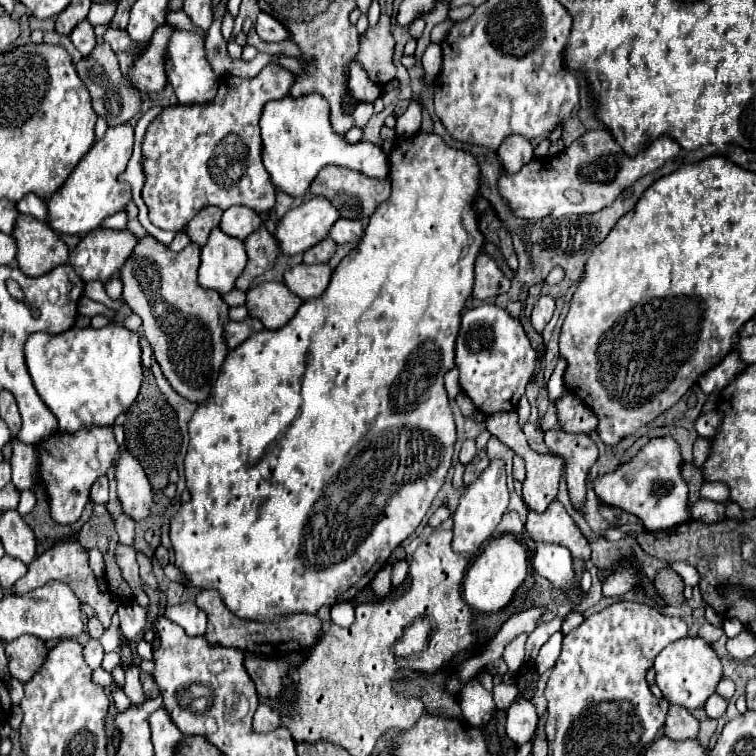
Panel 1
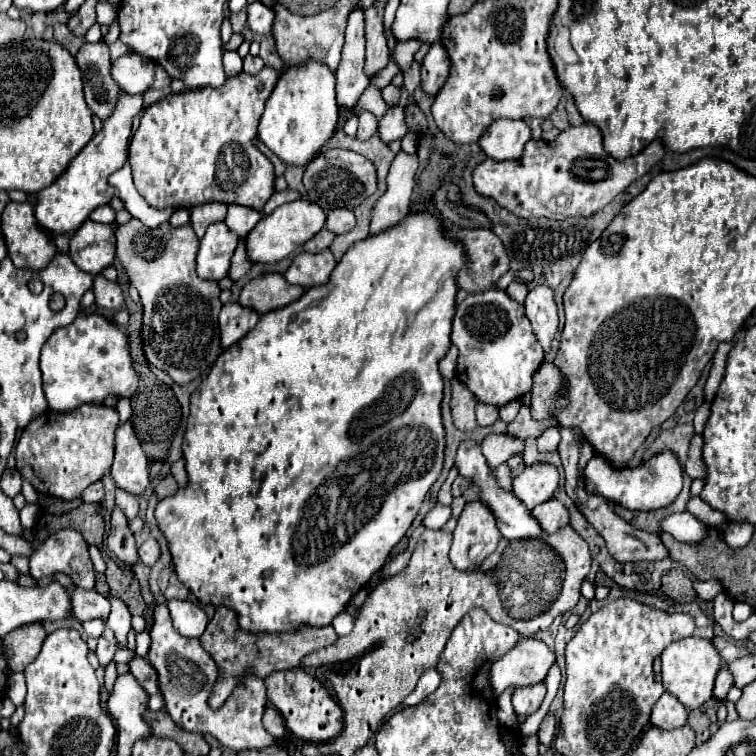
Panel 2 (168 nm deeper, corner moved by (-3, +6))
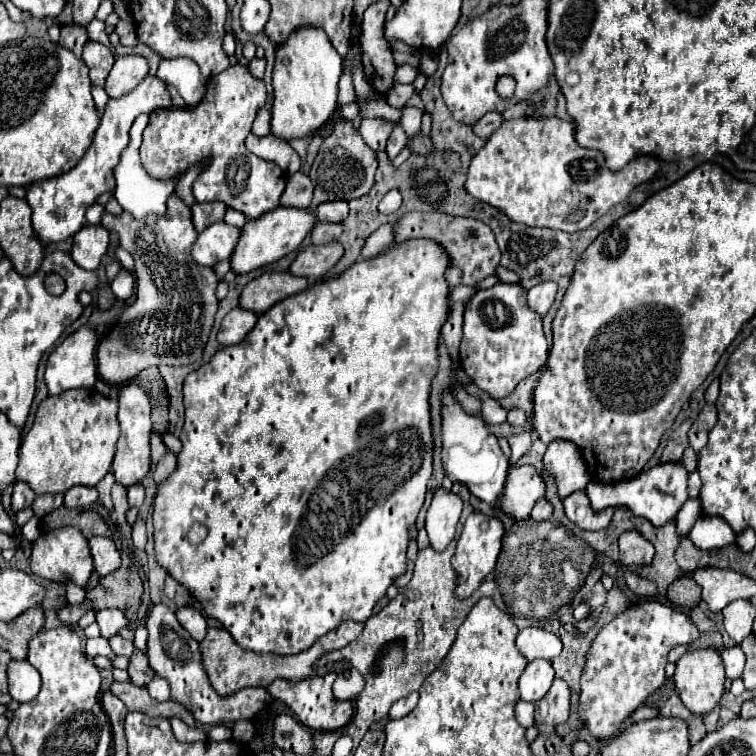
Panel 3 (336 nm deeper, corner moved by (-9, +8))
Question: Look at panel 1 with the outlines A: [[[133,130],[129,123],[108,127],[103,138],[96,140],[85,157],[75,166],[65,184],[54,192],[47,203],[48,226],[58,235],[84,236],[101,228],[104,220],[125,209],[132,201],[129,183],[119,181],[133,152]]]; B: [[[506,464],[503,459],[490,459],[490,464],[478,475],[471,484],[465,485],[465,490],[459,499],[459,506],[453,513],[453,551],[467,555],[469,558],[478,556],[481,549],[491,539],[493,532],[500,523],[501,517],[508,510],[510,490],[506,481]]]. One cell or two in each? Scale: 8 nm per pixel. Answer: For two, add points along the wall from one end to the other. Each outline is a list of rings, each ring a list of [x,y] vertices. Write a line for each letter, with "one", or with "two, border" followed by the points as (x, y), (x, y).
A: one
B: one

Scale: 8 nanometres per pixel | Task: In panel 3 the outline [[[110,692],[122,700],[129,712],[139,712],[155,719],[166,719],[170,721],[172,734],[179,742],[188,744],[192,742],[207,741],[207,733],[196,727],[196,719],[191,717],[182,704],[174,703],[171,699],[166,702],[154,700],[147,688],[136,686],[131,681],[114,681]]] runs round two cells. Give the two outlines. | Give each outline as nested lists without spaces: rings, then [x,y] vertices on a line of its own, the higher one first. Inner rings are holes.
[[[114,681],[109,691],[115,694],[119,700],[122,700],[129,712],[139,712],[155,719],[169,721],[176,717],[190,728],[197,728],[196,719],[191,717],[186,708],[182,707],[182,704],[174,703],[171,699],[166,702],[158,702],[150,696],[147,688],[138,687],[131,681],[121,683]]]
[[[172,718],[170,720],[170,726],[172,728],[172,734],[179,742],[183,742],[183,744],[188,744],[192,742],[200,742],[207,741],[209,738],[207,737],[207,733],[197,728],[190,728],[190,726],[186,725],[185,722],[182,722],[179,718]]]

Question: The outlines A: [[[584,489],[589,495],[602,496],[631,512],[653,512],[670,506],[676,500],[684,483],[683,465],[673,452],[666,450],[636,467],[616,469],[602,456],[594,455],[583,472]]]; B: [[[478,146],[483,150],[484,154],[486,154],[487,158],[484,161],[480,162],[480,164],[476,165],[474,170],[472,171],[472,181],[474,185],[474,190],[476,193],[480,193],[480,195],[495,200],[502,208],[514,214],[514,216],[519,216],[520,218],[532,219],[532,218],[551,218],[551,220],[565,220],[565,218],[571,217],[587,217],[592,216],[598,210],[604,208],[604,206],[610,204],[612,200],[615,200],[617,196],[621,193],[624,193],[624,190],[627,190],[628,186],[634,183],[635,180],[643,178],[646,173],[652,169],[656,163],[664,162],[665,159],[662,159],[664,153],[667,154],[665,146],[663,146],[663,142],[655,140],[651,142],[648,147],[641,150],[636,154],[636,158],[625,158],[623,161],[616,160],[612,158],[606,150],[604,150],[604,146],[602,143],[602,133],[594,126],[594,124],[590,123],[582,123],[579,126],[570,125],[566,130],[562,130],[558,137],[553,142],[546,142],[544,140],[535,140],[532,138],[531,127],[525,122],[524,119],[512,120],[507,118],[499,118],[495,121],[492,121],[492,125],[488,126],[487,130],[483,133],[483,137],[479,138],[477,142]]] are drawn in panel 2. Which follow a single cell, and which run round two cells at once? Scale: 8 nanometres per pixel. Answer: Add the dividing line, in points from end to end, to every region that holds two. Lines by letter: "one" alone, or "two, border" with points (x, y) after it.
A: one
B: two, border (531, 138), (524, 144), (523, 152), (515, 159), (499, 160), (492, 157), (487, 158)

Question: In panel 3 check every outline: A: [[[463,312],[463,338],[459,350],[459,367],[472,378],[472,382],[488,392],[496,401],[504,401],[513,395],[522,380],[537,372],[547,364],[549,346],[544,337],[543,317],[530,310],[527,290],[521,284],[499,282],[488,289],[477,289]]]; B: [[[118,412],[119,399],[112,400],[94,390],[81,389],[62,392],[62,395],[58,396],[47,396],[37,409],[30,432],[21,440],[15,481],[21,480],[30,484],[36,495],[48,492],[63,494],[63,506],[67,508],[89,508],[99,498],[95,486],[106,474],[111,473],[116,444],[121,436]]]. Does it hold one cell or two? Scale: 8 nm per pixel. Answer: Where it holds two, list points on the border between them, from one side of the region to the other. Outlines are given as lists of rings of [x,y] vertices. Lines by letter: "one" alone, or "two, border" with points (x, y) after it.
A: one
B: two, border (94, 487), (73, 485), (63, 495)

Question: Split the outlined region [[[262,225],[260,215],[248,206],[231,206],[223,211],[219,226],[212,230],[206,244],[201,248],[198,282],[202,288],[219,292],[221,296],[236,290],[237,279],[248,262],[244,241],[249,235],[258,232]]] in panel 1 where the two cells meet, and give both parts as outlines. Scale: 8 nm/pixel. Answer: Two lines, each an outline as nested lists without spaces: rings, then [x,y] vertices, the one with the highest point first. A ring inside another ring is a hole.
[[[236,205],[223,211],[218,228],[225,232],[226,236],[245,241],[249,235],[258,232],[262,225],[263,221],[257,212],[248,206]]]
[[[214,228],[201,248],[198,282],[202,288],[219,292],[221,296],[236,290],[237,279],[247,266],[244,240],[226,236]]]

